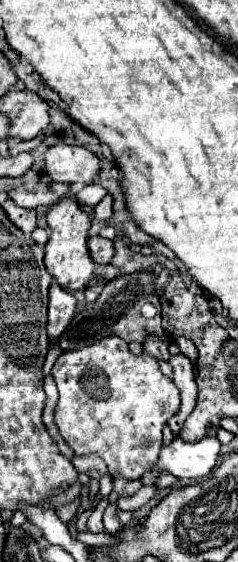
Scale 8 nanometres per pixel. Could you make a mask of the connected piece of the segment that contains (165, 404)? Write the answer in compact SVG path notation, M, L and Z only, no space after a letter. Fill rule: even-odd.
M112 337L78 351L64 351L56 359L52 375L60 393L54 419L60 435L76 455L100 455L106 461L110 475L120 473L126 479L140 479L150 467L154 467L154 463L158 461L158 451L162 447L162 427L178 411L180 391L172 379L162 375L160 365L152 355L134 355L130 353L124 339Z

